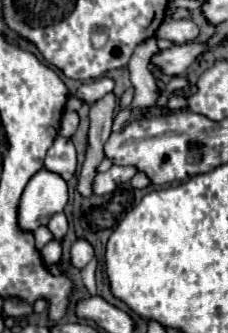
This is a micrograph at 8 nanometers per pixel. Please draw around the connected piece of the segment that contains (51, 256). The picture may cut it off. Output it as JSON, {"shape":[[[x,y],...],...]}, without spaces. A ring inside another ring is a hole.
{"shape":[[[55,241],[47,243],[45,249],[41,251],[41,255],[43,255],[43,261],[45,261],[47,267],[59,263],[59,259],[61,259],[61,243],[55,243]]]}

